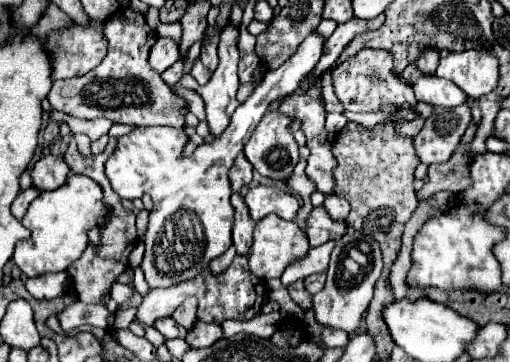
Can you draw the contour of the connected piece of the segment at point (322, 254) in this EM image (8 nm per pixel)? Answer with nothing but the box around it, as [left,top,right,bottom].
[280,241,334,287]

